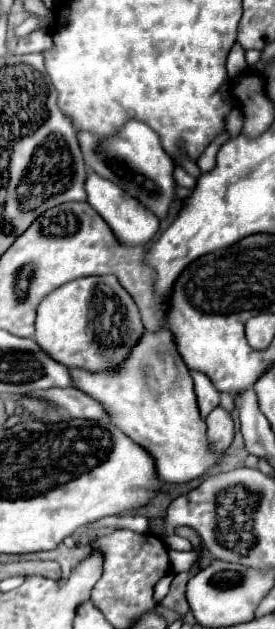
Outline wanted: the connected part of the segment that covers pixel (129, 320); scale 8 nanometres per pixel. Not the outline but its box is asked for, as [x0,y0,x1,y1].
[33,276,143,372]

